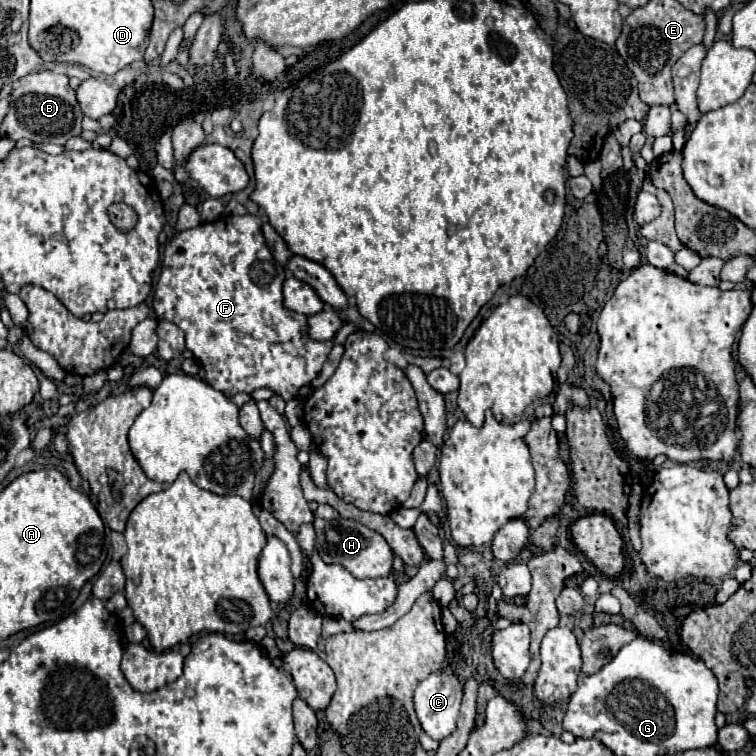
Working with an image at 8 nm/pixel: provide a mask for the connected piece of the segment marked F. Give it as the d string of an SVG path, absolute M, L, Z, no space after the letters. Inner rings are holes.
M229 214L229 216L223 216L215 222L199 224L197 228L183 230L165 246L163 268L161 268L161 276L159 276L155 294L153 294L153 314L155 314L157 320L173 322L185 332L185 348L191 350L193 356L201 362L201 366L207 372L207 382L211 386L215 386L215 390L221 390L229 396L235 396L239 392L251 394L257 388L269 388L275 394L279 394L283 400L291 400L299 392L301 386L309 384L321 372L321 366L325 364L325 360L327 360L327 356L333 348L333 340L315 342L309 336L309 330L307 330L307 316L305 314L295 314L295 312L291 312L283 306L283 282L285 282L285 268L279 266L279 262L275 262L275 258L271 256L271 252L265 244L265 238L263 238L263 232L261 232L261 218L253 216L253 214L245 214L245 216L231 216Z

